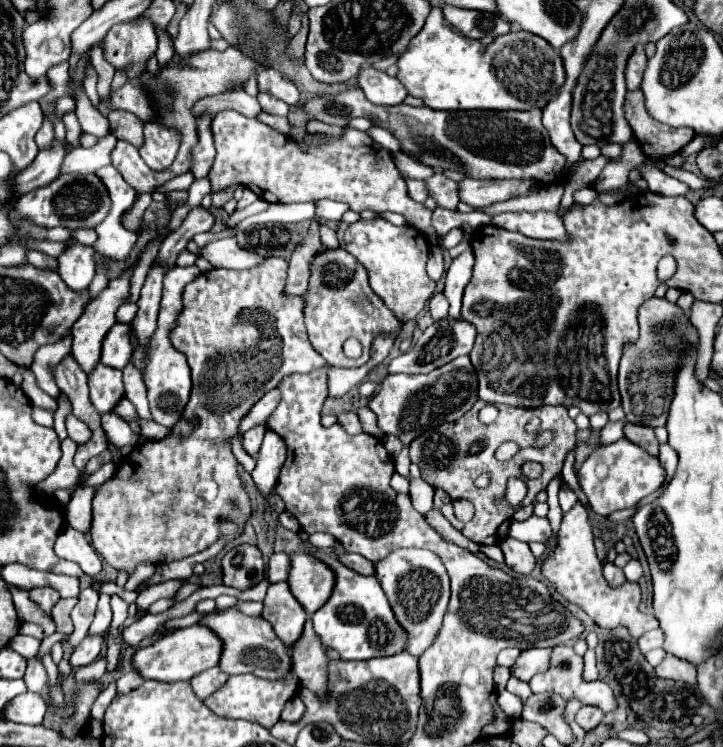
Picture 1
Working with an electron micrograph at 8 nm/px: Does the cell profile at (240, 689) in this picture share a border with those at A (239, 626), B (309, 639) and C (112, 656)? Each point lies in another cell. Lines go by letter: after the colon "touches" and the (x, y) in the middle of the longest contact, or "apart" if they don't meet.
A: touches (259, 676)
B: touches (297, 676)
C: apart

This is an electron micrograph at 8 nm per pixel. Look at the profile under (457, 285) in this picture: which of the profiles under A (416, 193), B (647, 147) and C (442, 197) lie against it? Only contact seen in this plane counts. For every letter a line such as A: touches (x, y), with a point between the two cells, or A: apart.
A: apart
B: apart
C: apart

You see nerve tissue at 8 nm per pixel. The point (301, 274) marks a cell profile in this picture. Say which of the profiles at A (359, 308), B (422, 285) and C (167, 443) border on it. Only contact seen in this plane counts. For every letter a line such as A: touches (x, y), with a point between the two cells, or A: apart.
A: touches (309, 270)
B: apart
C: touches (284, 283)

